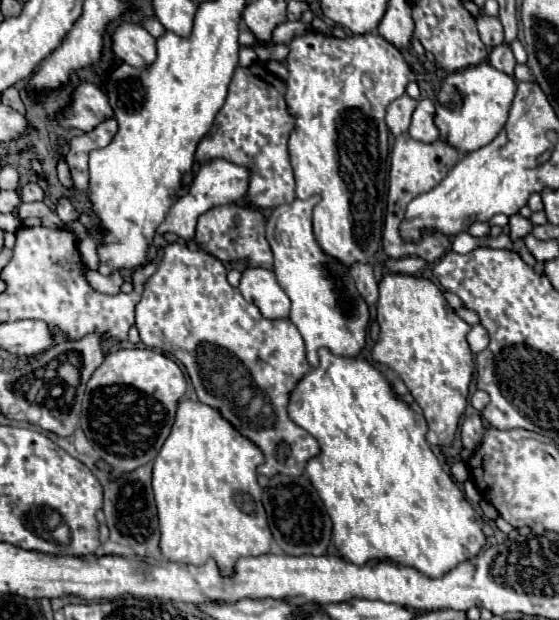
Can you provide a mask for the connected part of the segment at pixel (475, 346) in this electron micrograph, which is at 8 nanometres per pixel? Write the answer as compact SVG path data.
M481 324L473 326L471 332L467 334L467 342L469 342L469 348L473 354L479 354L481 350L485 350L489 346L489 334L485 332L485 328Z

